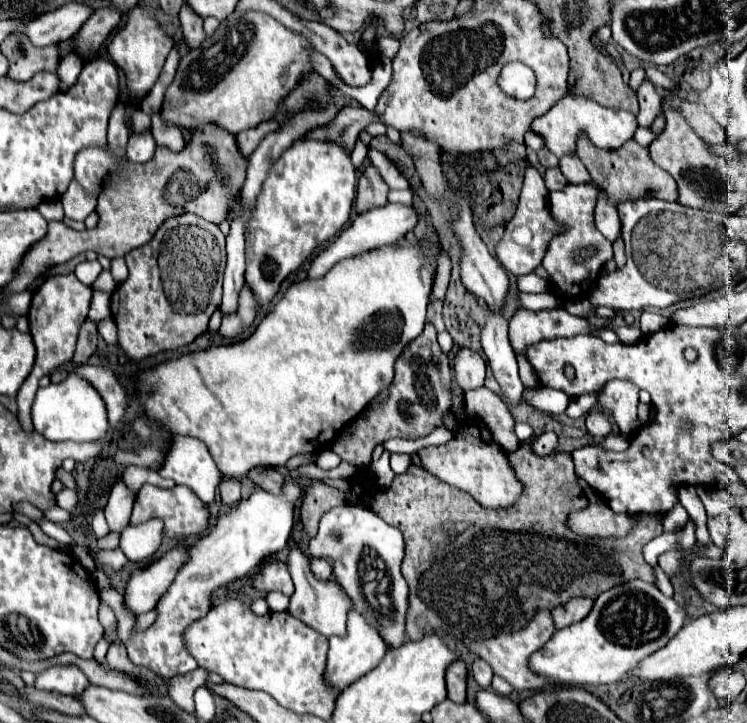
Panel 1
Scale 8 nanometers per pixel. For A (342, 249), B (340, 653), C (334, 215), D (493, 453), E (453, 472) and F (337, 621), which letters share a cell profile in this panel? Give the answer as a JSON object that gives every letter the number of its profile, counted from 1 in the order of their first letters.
{"A":1,"B":2,"C":3,"D":4,"E":4,"F":5}

